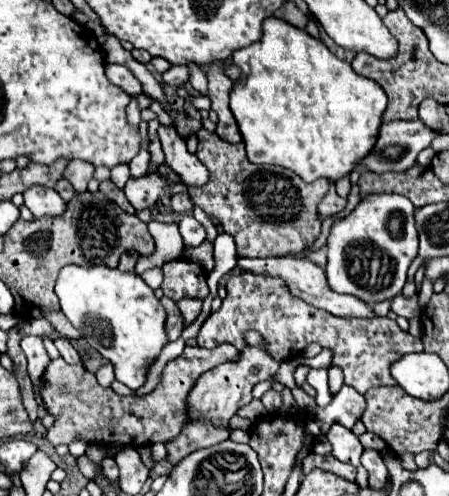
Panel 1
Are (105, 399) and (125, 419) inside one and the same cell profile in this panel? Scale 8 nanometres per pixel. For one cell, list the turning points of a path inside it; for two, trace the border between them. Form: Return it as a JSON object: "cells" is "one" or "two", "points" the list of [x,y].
{"cells":"one","points":[[111,424]]}

